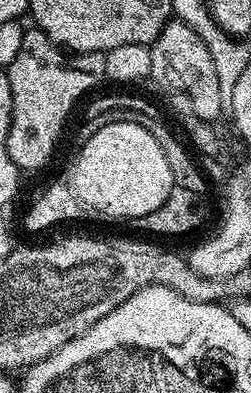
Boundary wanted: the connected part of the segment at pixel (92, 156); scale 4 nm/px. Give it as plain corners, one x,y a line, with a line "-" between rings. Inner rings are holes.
111,123
110,126
100,128
90,138
82,140
79,146
81,150
73,161
72,188
80,204
101,217
114,217
117,221
129,221
132,217
143,219
155,211
155,207
160,207
163,199
167,199
169,192
175,188
171,167
167,167
167,155
163,155
151,131
143,131
143,127
135,123

